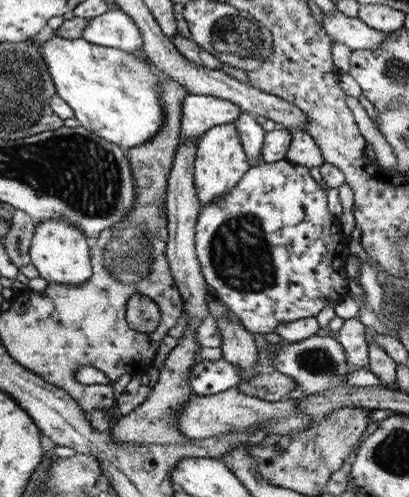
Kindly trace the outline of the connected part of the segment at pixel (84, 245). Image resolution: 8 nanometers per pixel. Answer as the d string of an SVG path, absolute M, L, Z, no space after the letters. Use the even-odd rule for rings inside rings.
M66 218L38 221L34 238L29 248L31 264L38 269L40 277L50 284L62 284L68 287L85 284L93 274L90 261L90 240L83 234L82 228L76 228Z

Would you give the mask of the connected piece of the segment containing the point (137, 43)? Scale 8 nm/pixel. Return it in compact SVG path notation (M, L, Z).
M120 9L89 19L87 27L82 31L82 38L90 44L120 49L129 53L141 52L144 44L140 28L128 14Z

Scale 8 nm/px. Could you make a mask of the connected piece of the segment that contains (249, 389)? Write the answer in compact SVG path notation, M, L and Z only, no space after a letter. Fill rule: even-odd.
M276 370L264 374L258 373L254 377L239 383L237 388L242 394L254 396L265 401L282 401L288 398L288 393L296 387L294 379Z

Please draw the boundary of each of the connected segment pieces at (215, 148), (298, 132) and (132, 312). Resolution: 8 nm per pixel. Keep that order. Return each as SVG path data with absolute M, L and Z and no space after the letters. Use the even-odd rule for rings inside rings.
M232 122L212 126L199 138L194 162L194 184L201 207L206 207L227 196L251 166L252 162L244 153L236 126Z
M292 128L289 130L291 135L291 144L288 148L285 159L307 168L320 167L324 164L319 147L314 143L313 137L310 137L302 129Z
M136 293L126 303L126 320L133 331L151 333L161 319L159 306L150 297Z

